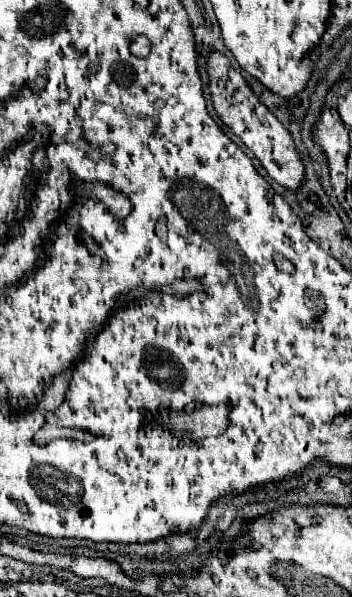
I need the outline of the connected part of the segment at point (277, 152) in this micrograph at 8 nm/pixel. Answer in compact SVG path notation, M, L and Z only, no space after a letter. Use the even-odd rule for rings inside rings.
M212 54L212 58L208 60L208 74L214 110L220 116L220 120L246 144L248 150L252 150L252 154L262 162L272 180L276 180L284 188L296 190L304 180L304 166L288 130L274 118L274 114L264 104L258 102L258 98L248 88L246 80L240 76L240 72L236 72L230 66L226 56Z

